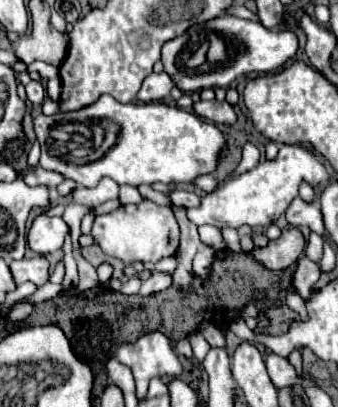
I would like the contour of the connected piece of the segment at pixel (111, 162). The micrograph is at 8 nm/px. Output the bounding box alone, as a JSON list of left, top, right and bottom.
[34,95,224,187]

